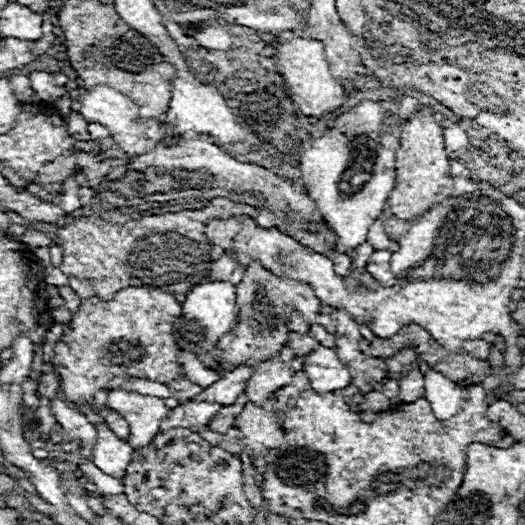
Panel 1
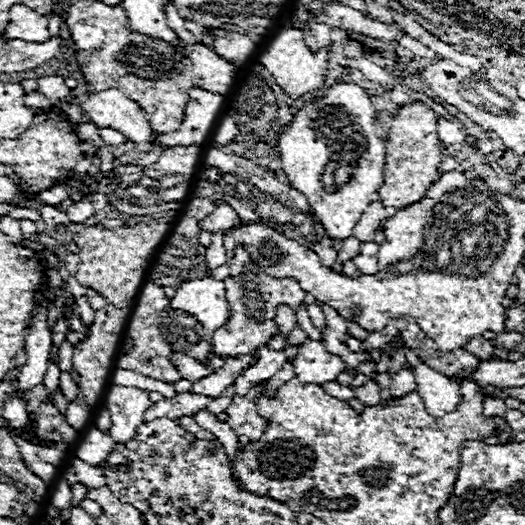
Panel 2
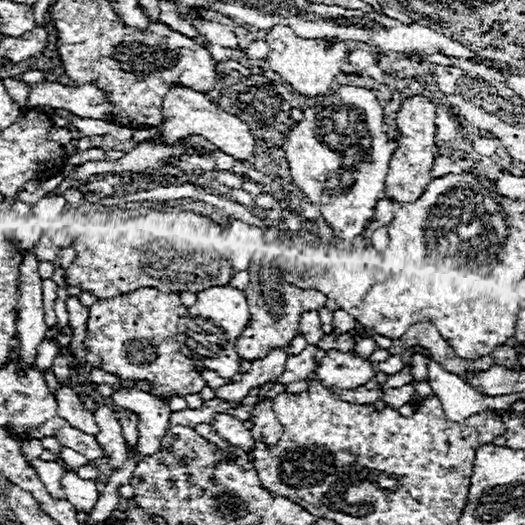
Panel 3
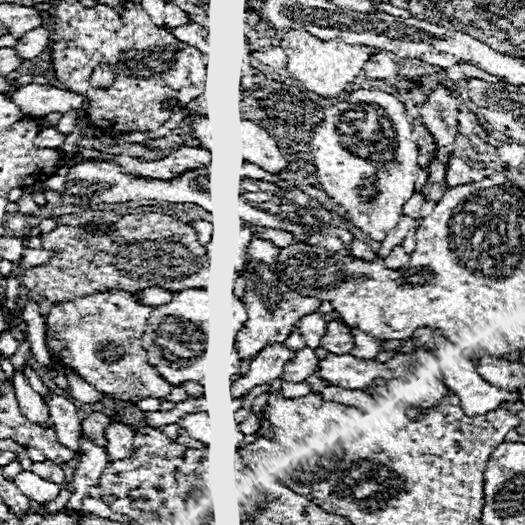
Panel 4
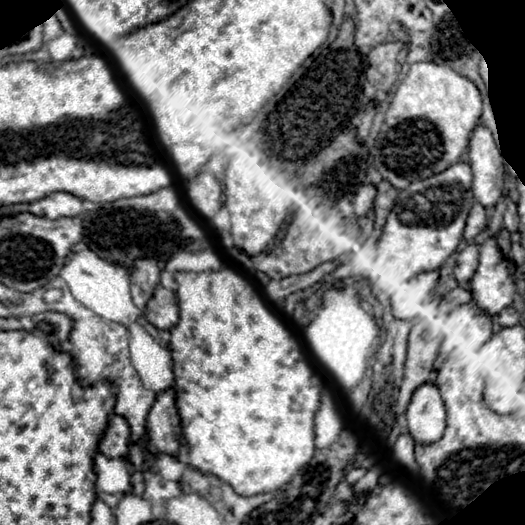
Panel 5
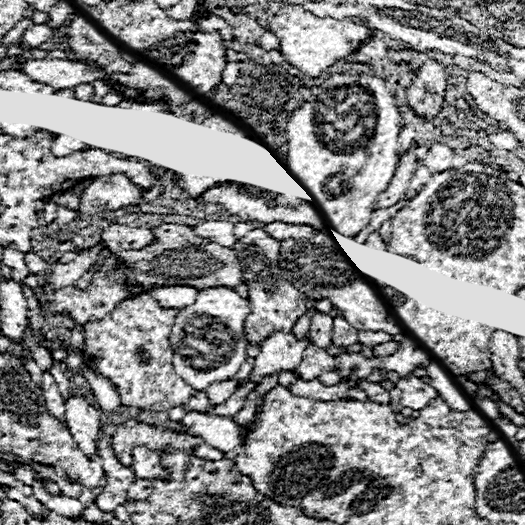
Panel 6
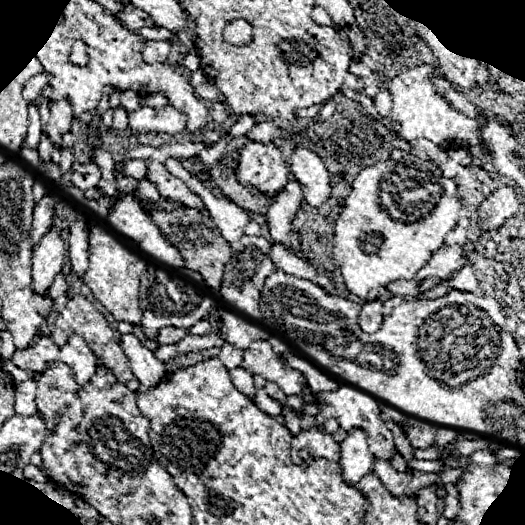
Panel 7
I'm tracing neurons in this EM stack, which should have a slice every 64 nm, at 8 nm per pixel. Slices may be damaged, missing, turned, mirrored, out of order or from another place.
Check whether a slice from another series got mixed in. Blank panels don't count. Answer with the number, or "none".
5

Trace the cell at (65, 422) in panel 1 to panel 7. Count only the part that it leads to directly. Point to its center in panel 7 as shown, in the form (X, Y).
(42, 217)

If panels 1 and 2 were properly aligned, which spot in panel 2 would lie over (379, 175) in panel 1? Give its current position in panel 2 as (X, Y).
(366, 169)

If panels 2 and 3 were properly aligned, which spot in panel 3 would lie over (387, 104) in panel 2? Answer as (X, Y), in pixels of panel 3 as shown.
(390, 109)

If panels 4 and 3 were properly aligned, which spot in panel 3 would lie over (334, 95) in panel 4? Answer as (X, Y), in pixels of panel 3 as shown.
(315, 89)

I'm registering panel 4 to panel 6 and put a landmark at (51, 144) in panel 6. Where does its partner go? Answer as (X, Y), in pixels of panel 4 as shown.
(32, 136)

